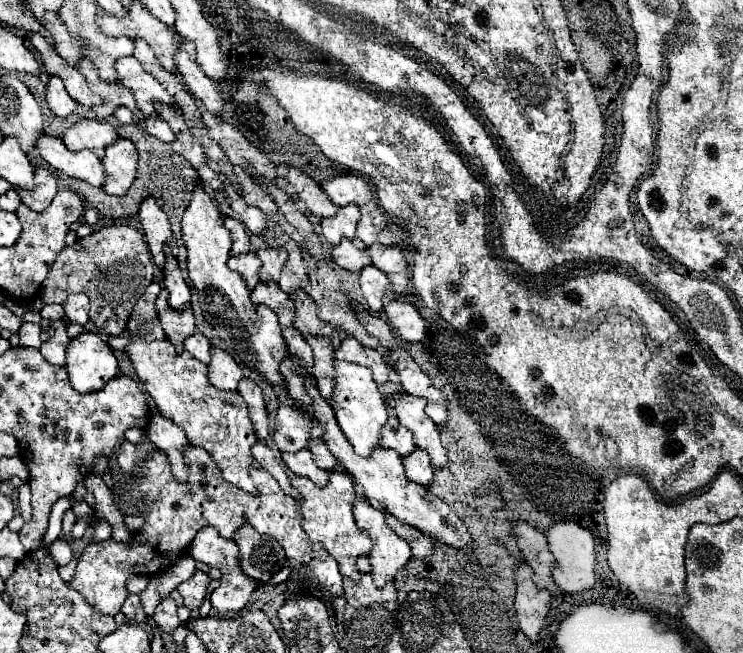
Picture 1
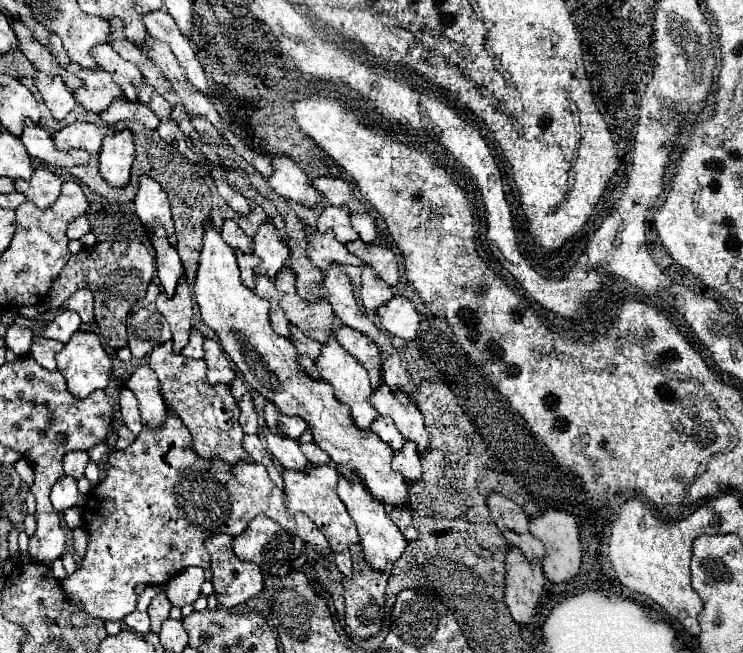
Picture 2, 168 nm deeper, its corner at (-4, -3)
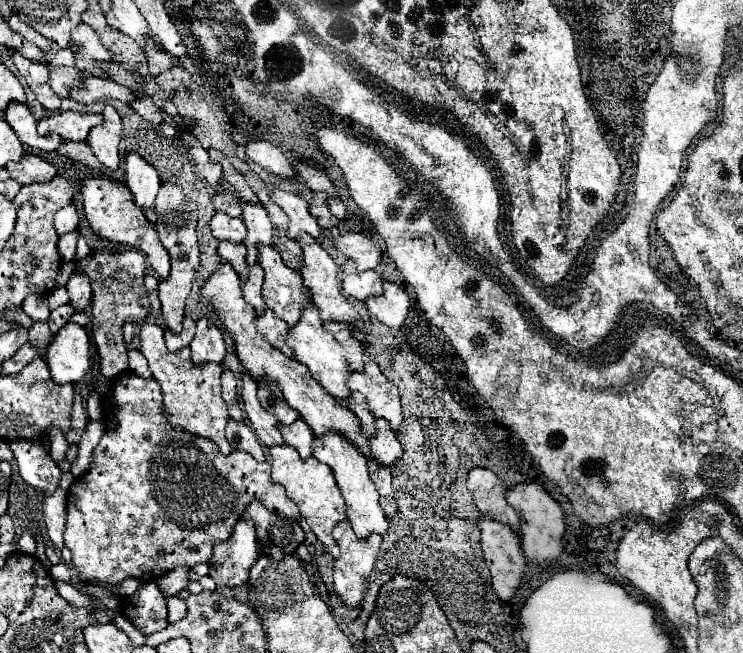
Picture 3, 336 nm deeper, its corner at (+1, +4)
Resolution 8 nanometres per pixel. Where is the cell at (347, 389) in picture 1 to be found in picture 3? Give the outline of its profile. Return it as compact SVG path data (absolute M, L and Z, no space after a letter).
M309 306L301 312L301 318L295 326L287 330L287 346L293 348L295 358L309 368L309 374L335 398L349 398L349 388L345 386L345 378L349 374L349 364L345 360L345 350L337 340L323 328L323 320L315 306Z

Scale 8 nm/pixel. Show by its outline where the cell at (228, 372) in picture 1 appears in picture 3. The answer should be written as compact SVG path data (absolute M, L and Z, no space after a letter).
M209 318L197 320L197 332L191 342L191 360L195 364L201 362L217 362L221 364L225 356L225 340L221 330Z

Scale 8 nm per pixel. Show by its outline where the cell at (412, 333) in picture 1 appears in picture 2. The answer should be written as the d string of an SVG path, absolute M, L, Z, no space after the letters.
M394 297L386 305L382 305L378 311L378 317L382 321L384 331L390 335L396 335L404 341L416 339L420 317L414 309L414 305L406 297Z

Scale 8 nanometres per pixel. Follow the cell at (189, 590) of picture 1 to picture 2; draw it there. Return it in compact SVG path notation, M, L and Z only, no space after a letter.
M188 567L168 581L166 595L174 607L192 605L202 595L200 593L202 583L204 583L202 567Z

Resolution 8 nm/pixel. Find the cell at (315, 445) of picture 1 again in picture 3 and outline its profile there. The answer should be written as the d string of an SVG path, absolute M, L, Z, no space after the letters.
M295 420L293 424L285 426L285 424L277 424L283 440L291 446L297 448L301 458L309 458L311 456L311 442L313 442L313 432L311 428L305 424L305 420Z

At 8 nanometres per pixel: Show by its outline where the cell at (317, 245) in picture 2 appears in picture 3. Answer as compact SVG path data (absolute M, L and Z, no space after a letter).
M273 188L269 192L269 196L289 216L289 228L287 228L289 238L295 240L303 232L313 236L313 238L323 238L325 236L325 232L319 228L317 220L309 214L309 204L307 204L305 198L301 198L297 194L291 194L291 192L283 192L279 188Z

